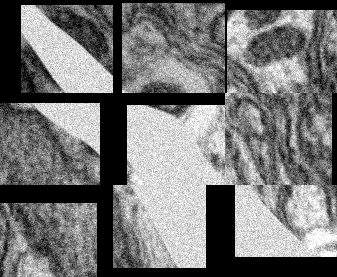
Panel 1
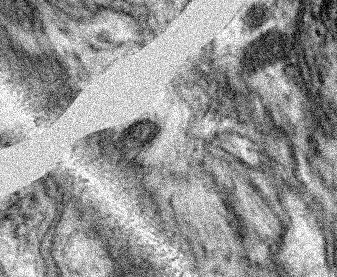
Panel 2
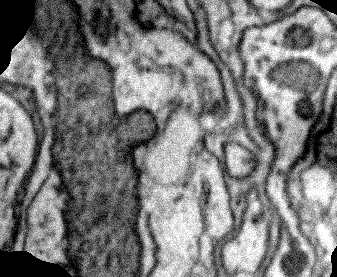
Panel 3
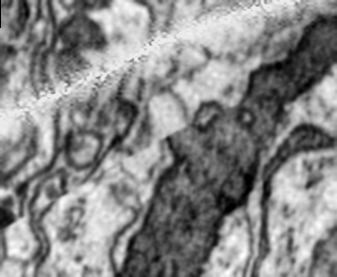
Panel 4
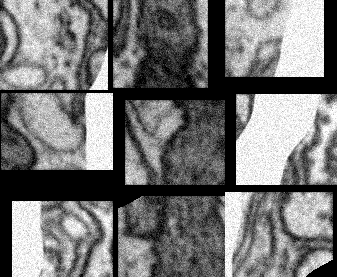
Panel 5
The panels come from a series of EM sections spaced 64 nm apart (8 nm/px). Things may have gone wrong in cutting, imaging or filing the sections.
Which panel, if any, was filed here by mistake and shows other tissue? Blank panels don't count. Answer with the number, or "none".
none

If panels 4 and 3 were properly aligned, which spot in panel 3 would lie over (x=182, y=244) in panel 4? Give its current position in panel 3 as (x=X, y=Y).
(x=100, y=229)

